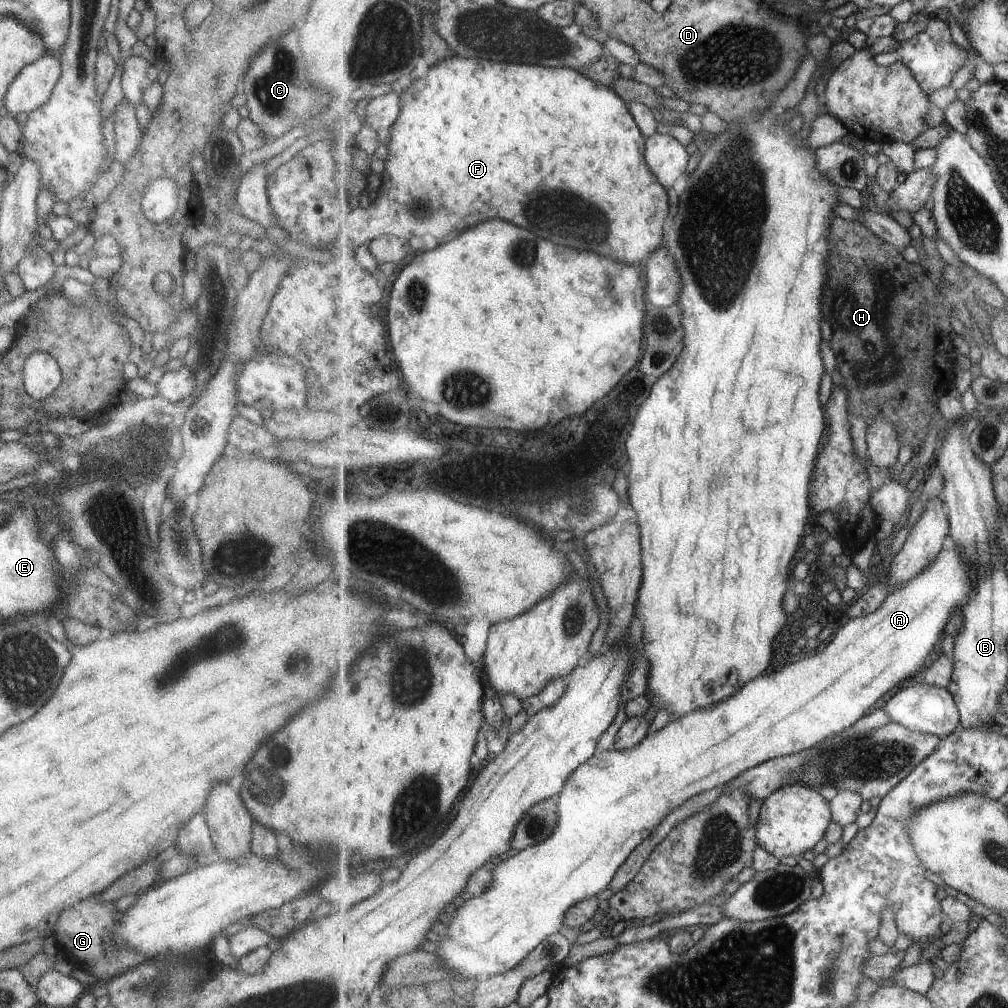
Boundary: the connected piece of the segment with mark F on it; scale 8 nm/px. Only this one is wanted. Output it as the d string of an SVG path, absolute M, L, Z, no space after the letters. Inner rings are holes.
M452 53L446 60L441 60L428 68L426 76L416 79L408 86L401 96L401 106L403 106L403 110L401 110L397 122L390 129L390 142L387 147L390 155L384 163L378 165L382 169L383 175L379 194L373 196L370 205L356 203L347 218L339 216L335 222L338 225L338 229L335 230L335 238L325 248L321 248L321 251L334 253L335 251L356 250L363 252L369 242L381 236L401 237L401 234L405 234L403 238L411 238L411 236L419 234L419 226L425 218L435 220L441 214L441 210L443 210L441 206L453 206L457 210L457 214L453 210L451 218L459 230L465 230L467 226L479 224L483 220L503 218L503 220L511 220L513 224L519 224L523 228L531 228L537 236L543 236L555 244L589 250L589 252L599 252L599 254L605 254L605 256L611 256L615 260L623 260L629 264L641 264L643 258L649 256L649 252L653 252L665 244L663 226L669 216L669 198L667 198L666 188L661 186L661 182L655 178L655 174L649 170L649 166L645 162L646 137L639 130L637 122L633 120L628 103L623 101L613 88L593 82L591 78L587 78L577 69L570 67L547 68L547 66L539 66L539 64L515 64L515 62L507 61L493 62L493 60L483 58L465 58L465 56ZM461 192L473 194L471 204L465 212L461 208L463 206Z

